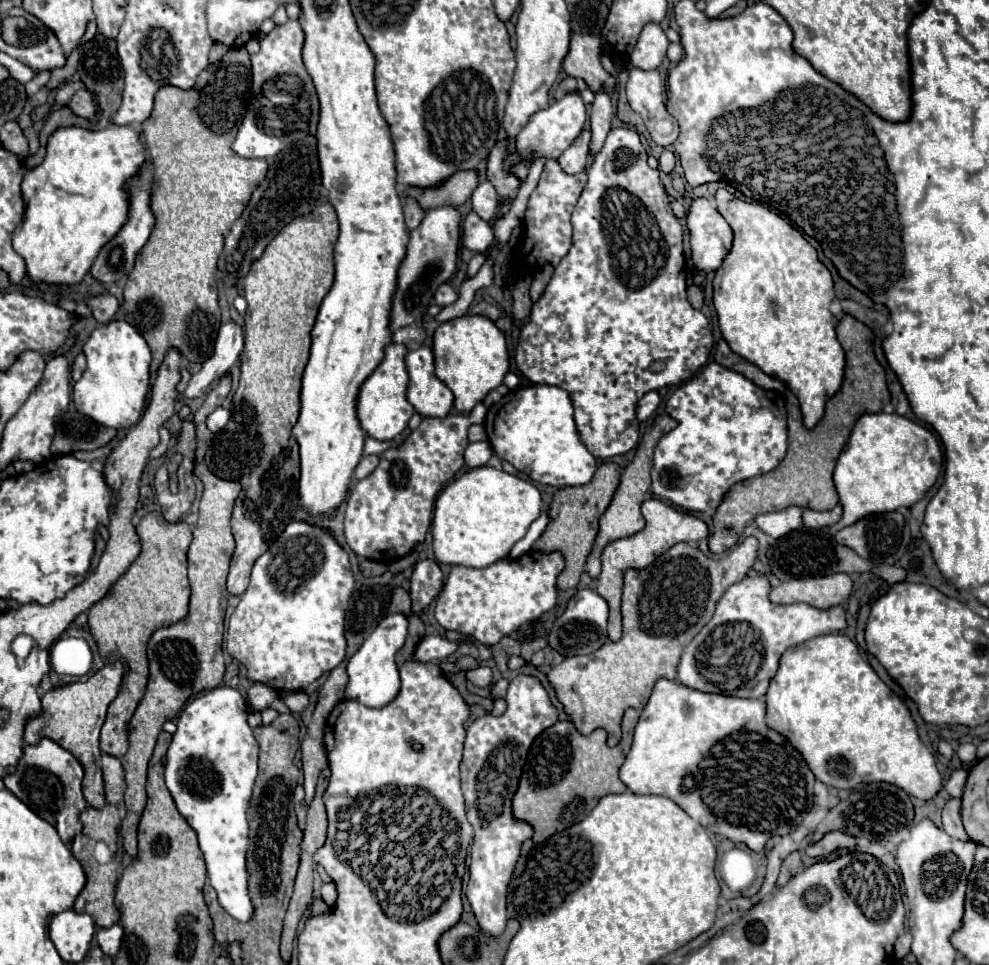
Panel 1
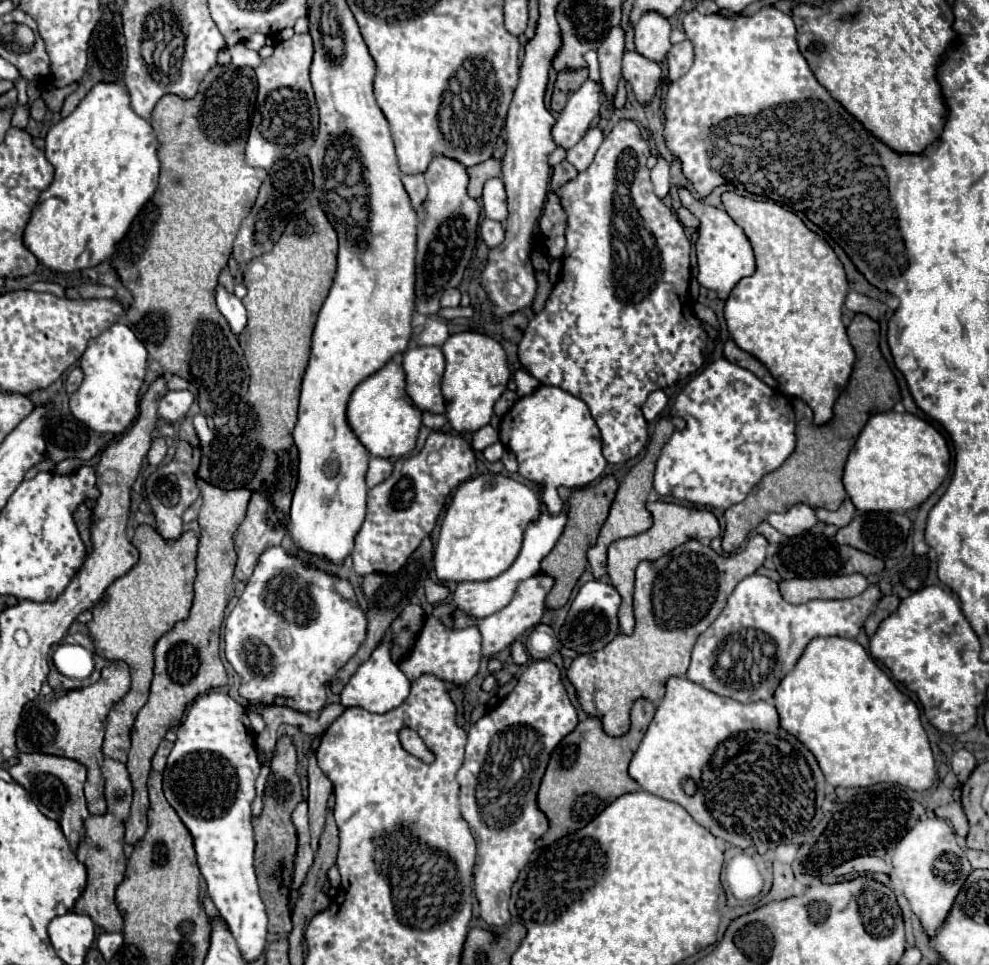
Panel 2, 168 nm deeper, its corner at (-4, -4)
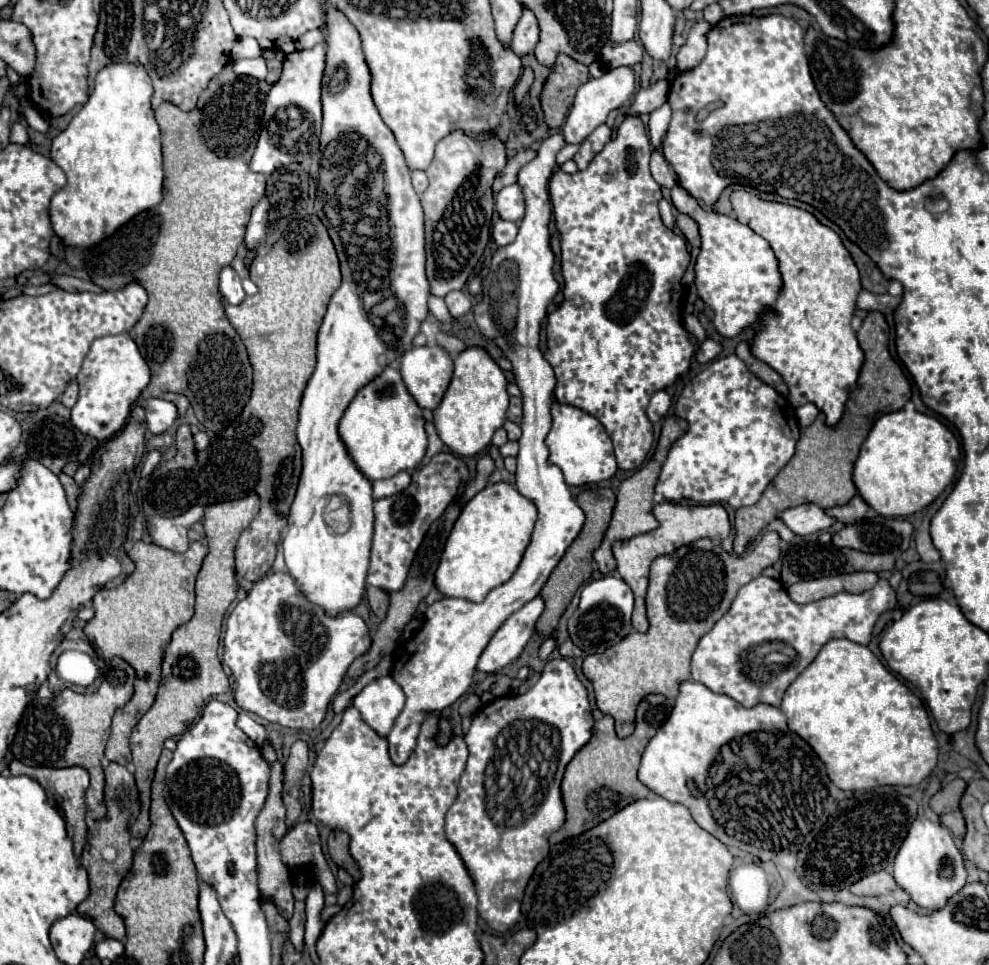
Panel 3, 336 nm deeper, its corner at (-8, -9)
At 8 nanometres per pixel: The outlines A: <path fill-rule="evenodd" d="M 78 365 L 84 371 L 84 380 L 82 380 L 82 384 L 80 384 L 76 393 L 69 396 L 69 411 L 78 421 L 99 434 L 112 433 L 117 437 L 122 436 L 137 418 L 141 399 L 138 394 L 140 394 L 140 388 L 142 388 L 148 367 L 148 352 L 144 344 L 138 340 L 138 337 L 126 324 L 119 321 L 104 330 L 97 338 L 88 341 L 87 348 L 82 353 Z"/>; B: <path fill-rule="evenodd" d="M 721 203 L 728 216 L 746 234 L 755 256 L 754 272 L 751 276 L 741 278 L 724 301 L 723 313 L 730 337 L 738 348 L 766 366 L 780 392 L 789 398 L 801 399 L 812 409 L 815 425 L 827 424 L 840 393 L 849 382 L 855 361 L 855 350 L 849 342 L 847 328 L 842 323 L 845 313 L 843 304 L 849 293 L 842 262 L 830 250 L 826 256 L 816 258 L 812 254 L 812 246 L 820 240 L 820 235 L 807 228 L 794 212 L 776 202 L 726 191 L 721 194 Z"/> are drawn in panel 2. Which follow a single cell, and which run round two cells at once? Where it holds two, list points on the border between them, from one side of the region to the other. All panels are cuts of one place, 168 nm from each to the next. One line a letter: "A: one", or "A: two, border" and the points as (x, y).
A: one
B: one

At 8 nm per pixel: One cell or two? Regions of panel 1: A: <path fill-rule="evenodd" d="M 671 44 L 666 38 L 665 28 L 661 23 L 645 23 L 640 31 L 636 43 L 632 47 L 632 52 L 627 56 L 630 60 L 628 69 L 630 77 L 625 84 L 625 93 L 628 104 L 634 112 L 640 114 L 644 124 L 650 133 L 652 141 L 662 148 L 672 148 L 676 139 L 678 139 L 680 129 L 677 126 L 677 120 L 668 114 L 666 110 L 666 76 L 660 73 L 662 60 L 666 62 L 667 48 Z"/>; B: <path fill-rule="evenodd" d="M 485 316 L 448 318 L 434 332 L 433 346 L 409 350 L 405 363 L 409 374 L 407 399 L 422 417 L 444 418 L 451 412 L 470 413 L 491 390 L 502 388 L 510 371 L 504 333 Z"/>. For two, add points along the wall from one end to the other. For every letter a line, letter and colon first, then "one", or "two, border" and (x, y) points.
A: two, border (628, 66), (636, 65), (643, 69), (659, 69)
B: two, border (431, 347), (435, 375), (451, 391), (452, 408), (454, 411)

